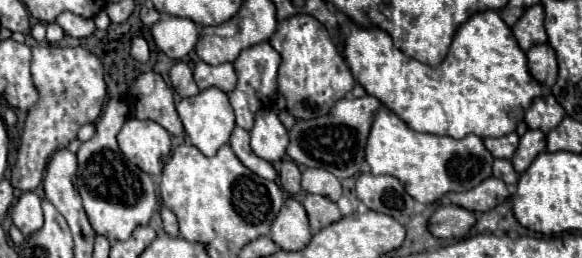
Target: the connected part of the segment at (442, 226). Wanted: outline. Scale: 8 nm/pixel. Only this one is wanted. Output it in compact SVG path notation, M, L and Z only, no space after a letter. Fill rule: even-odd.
M456 204L440 206L430 220L430 232L438 238L464 238L476 224L476 214Z

